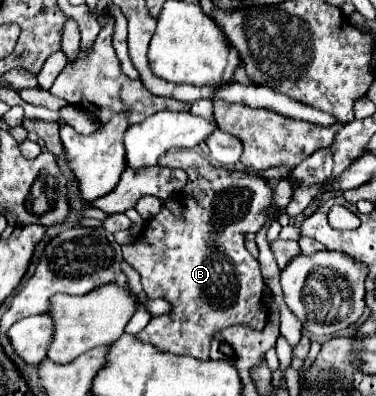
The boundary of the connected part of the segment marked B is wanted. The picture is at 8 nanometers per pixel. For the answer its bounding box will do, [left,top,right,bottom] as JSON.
[122,150,280,360]

